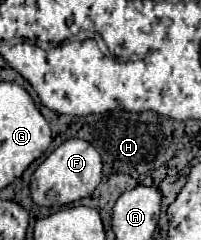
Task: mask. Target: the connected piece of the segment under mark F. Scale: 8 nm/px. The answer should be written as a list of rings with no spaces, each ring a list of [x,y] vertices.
[[[70,139],[64,141],[58,149],[54,149],[34,171],[30,181],[32,201],[42,207],[58,207],[58,203],[70,205],[88,197],[102,179],[102,157],[100,153],[84,139]]]

